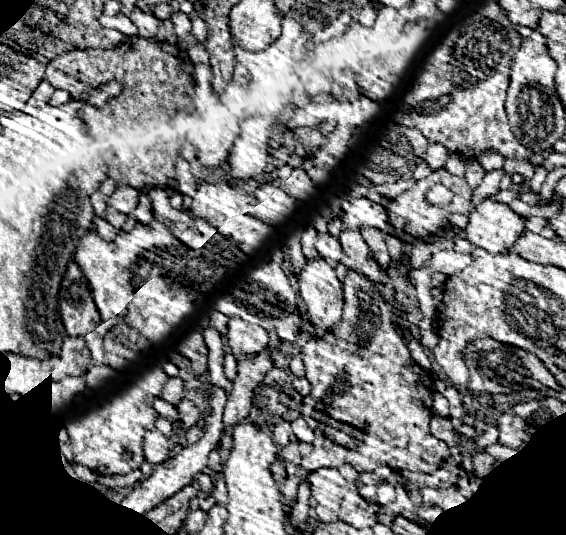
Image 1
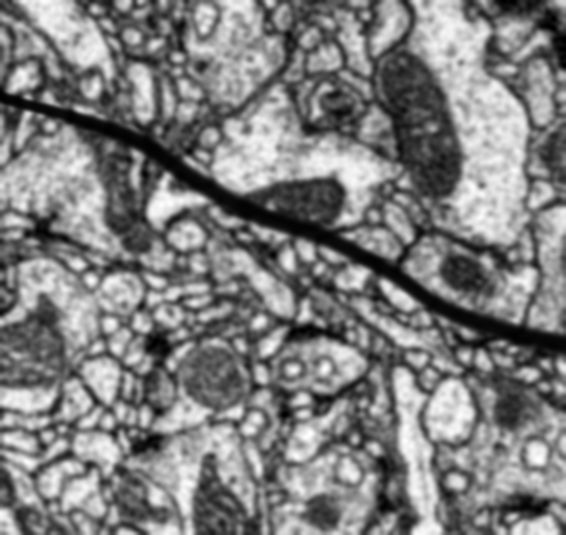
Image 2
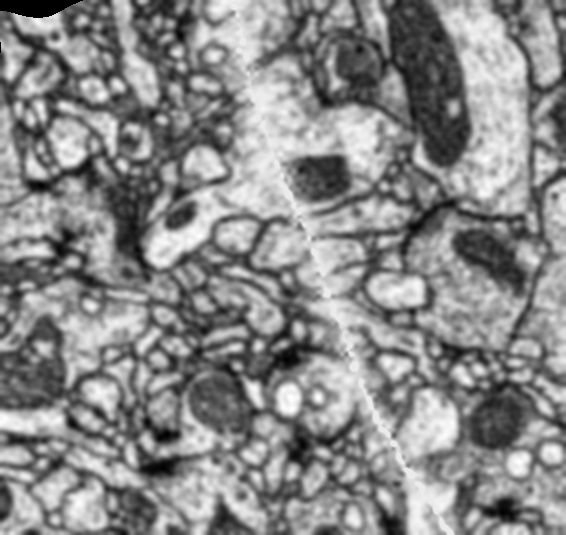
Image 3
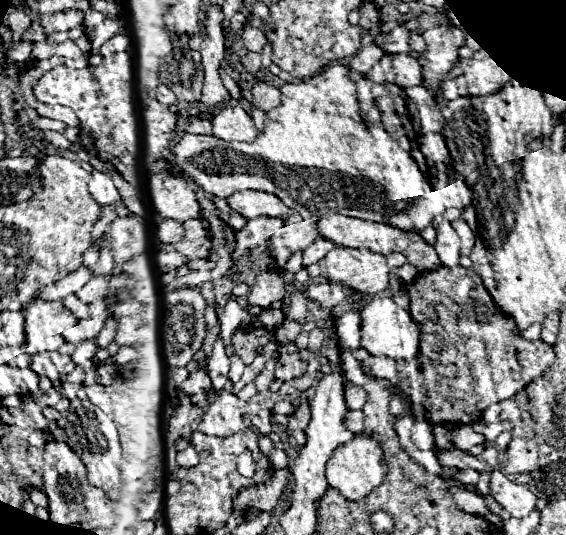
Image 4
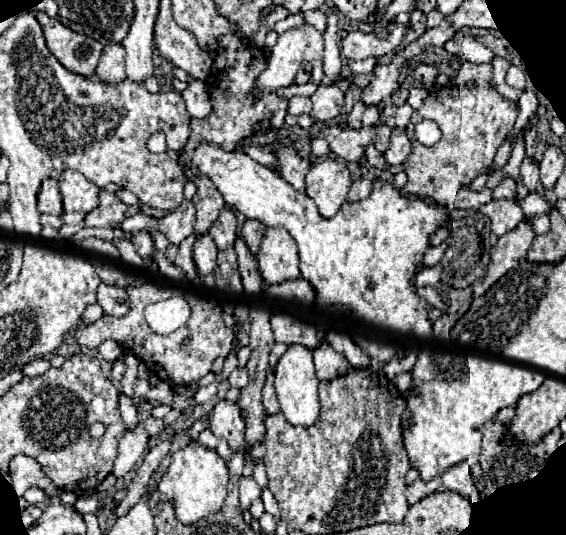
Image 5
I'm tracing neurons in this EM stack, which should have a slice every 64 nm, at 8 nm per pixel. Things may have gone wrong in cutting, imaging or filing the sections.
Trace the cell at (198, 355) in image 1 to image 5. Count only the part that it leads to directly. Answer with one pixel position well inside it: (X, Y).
(362, 188)

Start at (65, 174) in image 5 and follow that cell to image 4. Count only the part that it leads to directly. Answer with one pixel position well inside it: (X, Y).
(50, 327)

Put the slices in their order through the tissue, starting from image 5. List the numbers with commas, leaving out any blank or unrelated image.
5, 3, 2, 4, 1

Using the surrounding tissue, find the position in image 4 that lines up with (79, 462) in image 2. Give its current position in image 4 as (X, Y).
(28, 371)

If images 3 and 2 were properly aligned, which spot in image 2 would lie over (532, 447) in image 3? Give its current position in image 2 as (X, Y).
(550, 436)

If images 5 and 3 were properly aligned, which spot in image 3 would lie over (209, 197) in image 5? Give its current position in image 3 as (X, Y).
(161, 282)

